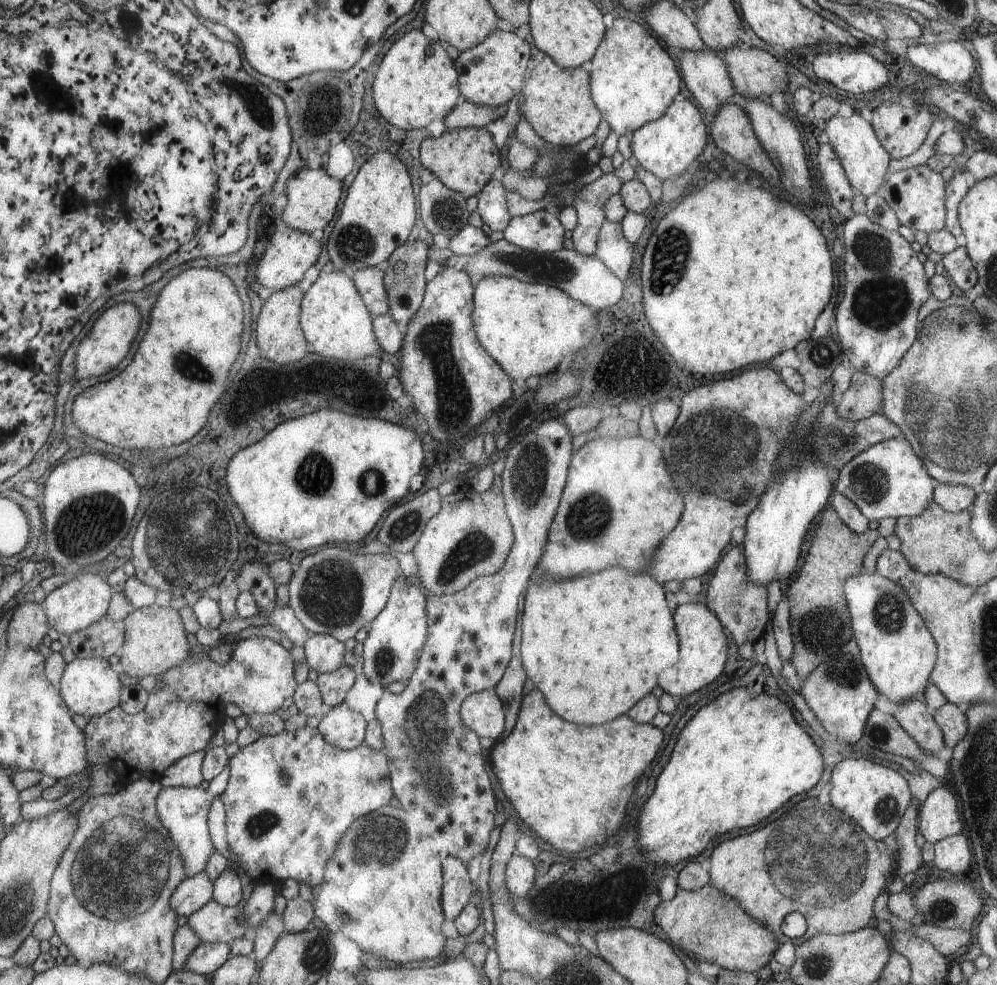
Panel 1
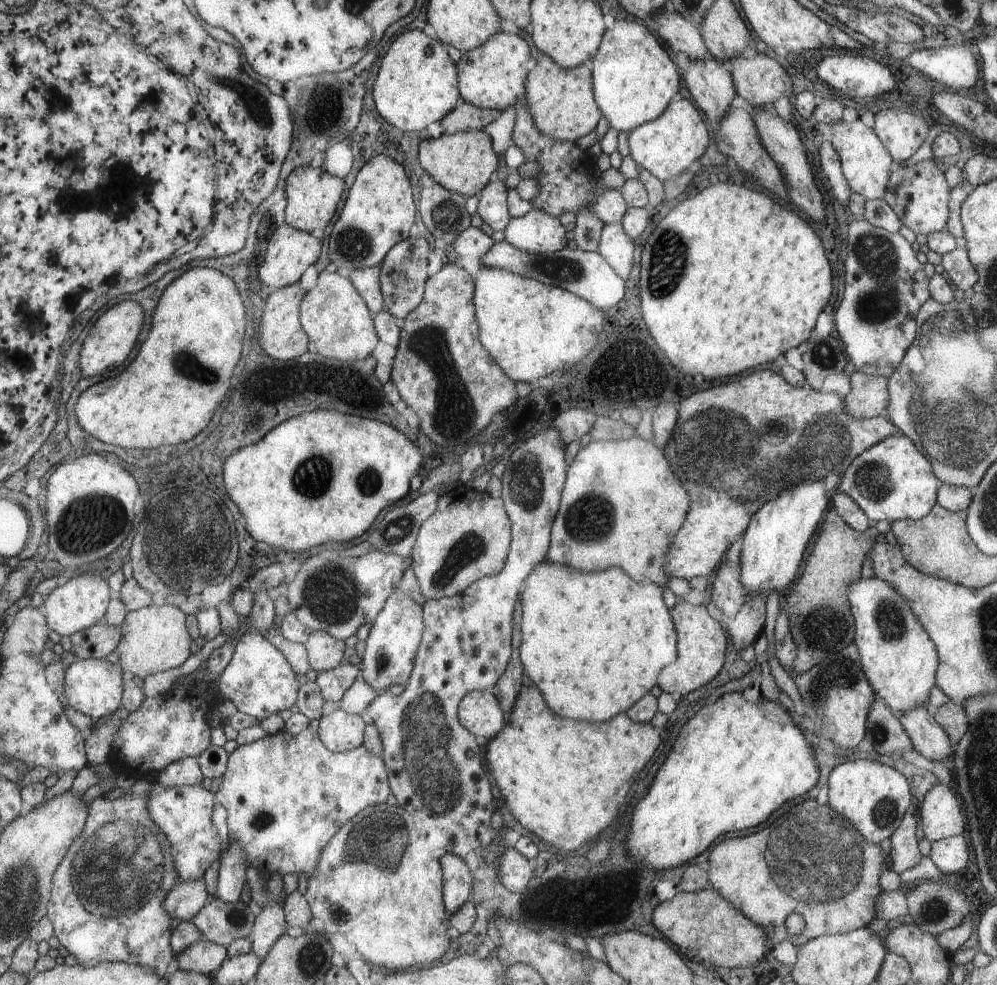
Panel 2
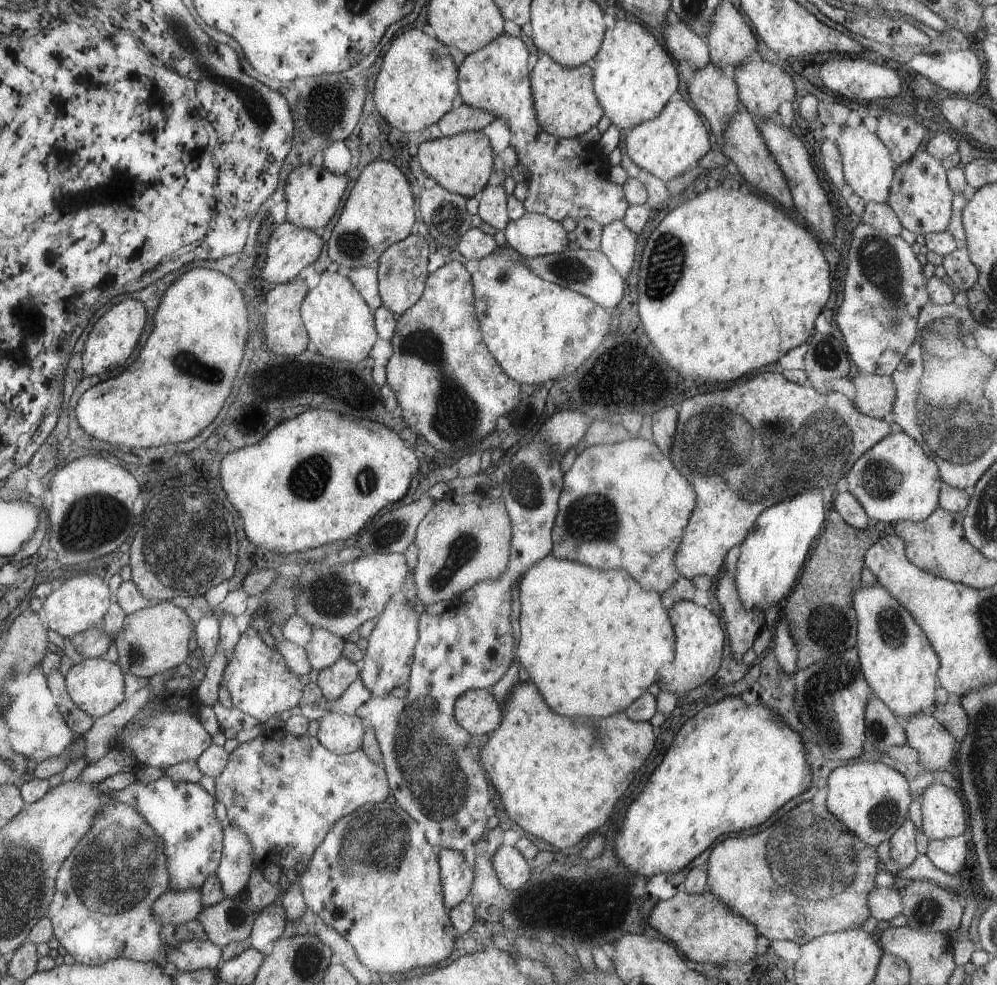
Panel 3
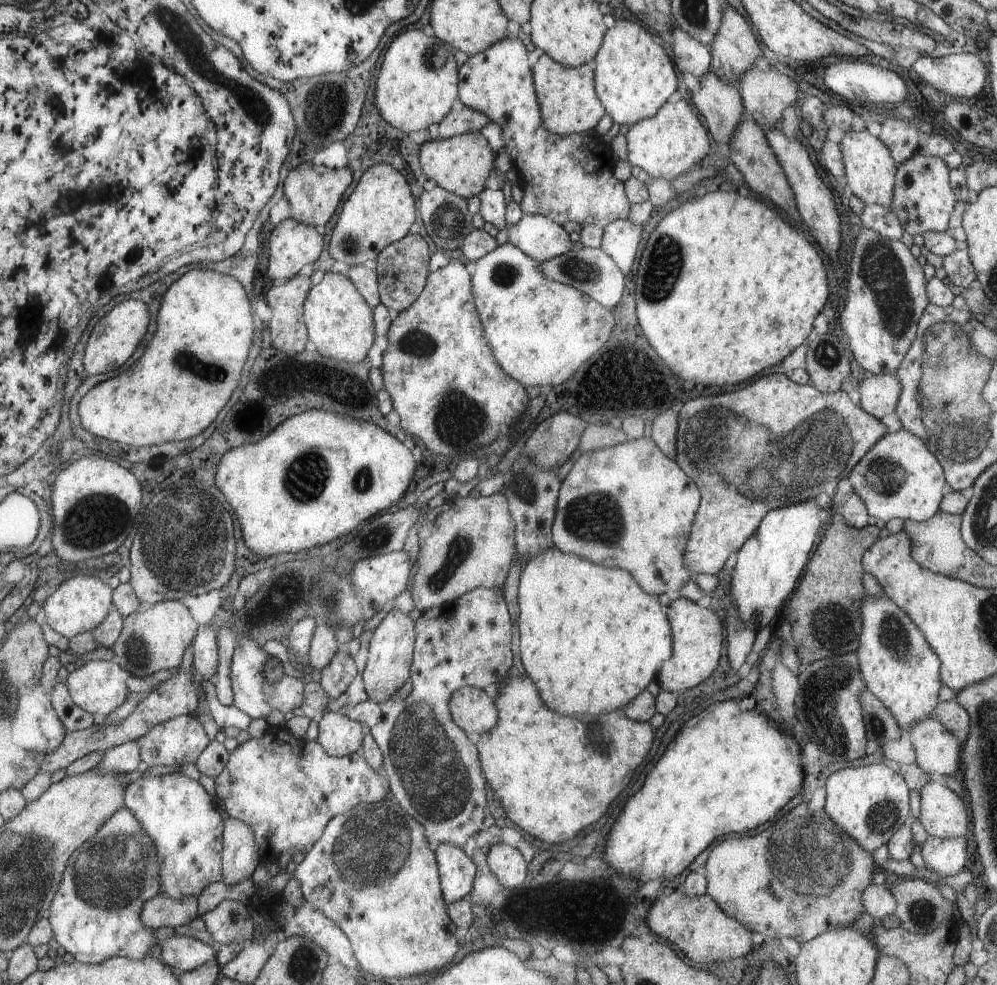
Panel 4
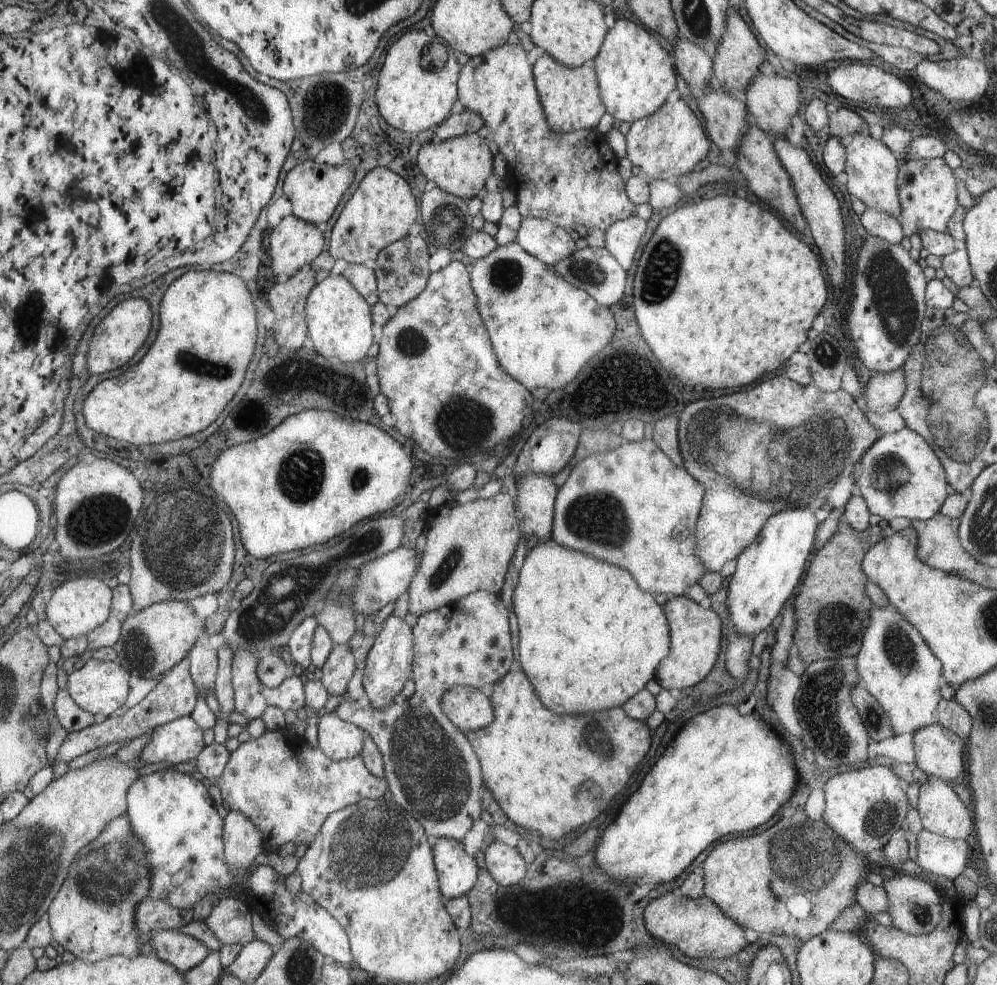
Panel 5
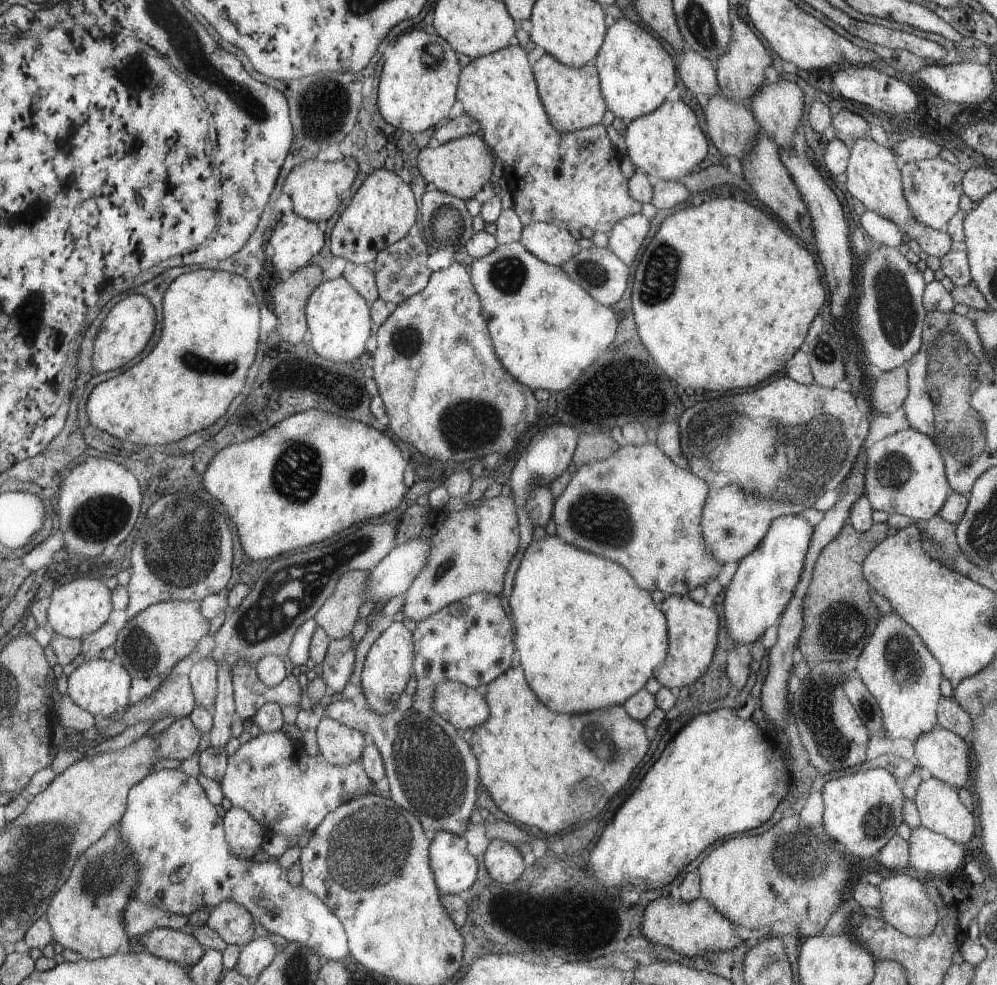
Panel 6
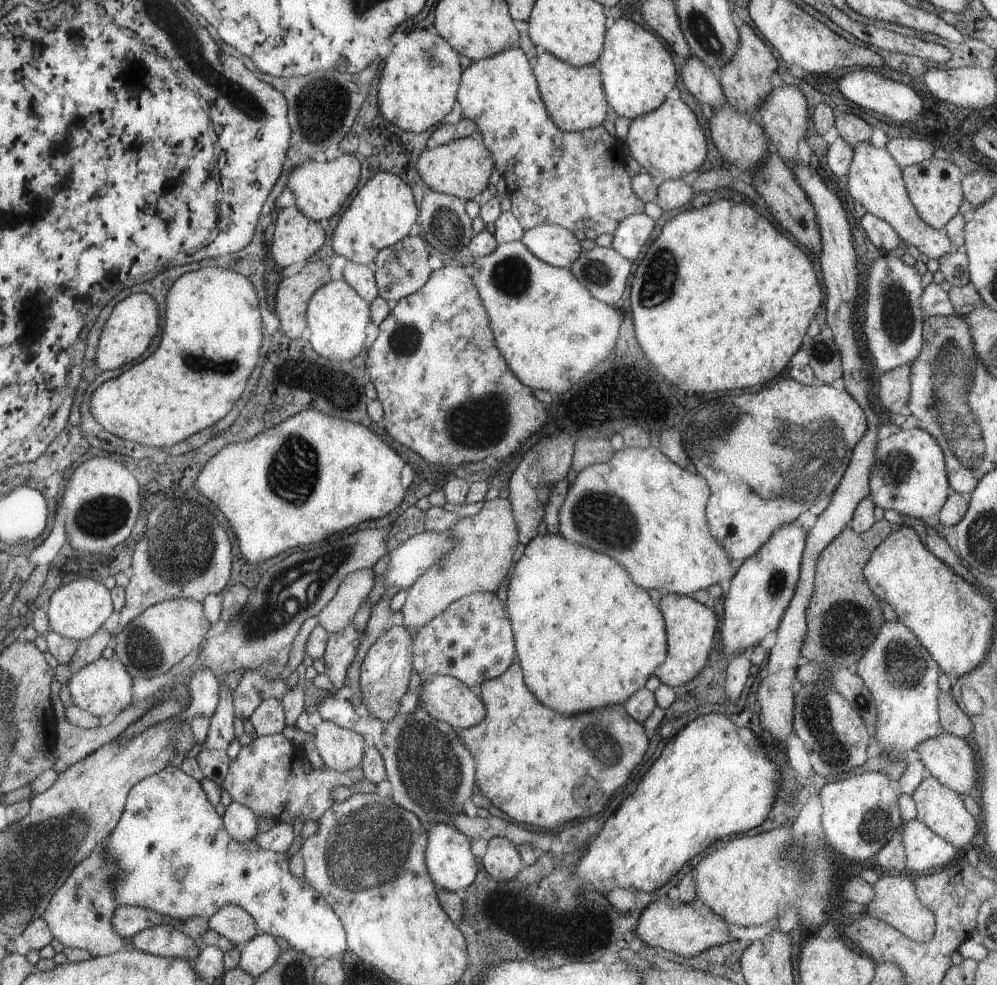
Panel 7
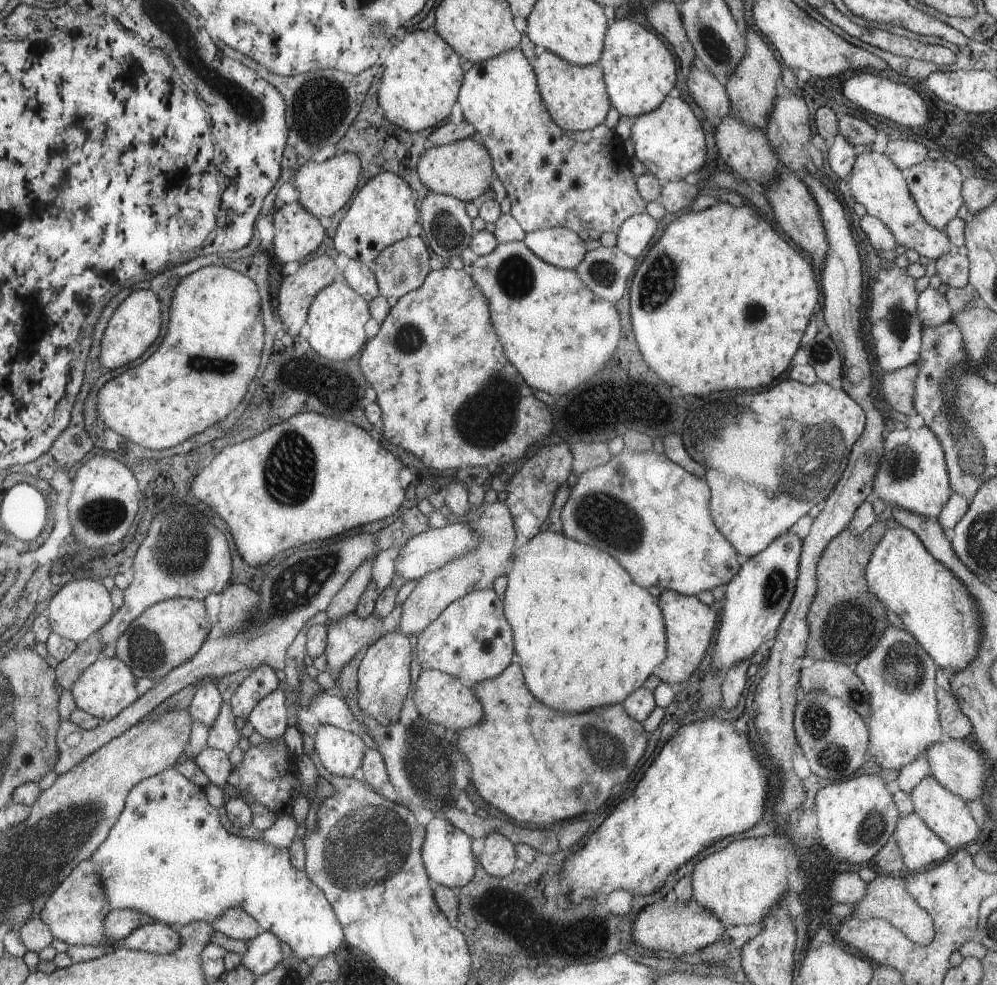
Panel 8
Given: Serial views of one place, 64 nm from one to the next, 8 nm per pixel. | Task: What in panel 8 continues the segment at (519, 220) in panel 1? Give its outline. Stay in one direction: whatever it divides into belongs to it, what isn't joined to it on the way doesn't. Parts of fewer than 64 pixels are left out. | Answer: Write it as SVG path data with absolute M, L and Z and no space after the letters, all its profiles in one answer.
M561 227L526 233L523 242L545 263L561 269L576 269L587 254L586 244L580 236Z

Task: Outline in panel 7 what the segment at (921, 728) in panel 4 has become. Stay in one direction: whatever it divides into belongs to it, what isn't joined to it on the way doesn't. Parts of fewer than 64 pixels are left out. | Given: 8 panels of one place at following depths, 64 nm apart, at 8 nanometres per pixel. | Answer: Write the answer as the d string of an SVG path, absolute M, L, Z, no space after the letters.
M942 732L936 738L928 738L922 742L916 751L920 754L920 762L926 766L929 776L940 780L942 784L960 794L960 797L977 794L976 782L979 775L976 760L973 749L966 740Z

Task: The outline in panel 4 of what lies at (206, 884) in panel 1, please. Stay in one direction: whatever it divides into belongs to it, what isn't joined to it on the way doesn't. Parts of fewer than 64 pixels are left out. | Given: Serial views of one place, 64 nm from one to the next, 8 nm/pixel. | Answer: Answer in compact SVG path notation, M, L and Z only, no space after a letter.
M162 894L152 897L141 910L141 918L150 929L172 931L199 916L198 898L178 901Z

